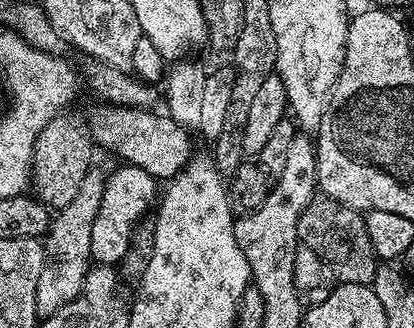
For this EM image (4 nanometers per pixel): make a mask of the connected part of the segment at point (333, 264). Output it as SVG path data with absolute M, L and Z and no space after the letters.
M315 196L308 208L304 208L298 225L298 241L312 248L312 252L332 268L339 283L368 286L380 273L380 260L374 255L363 211L348 208L331 198Z

